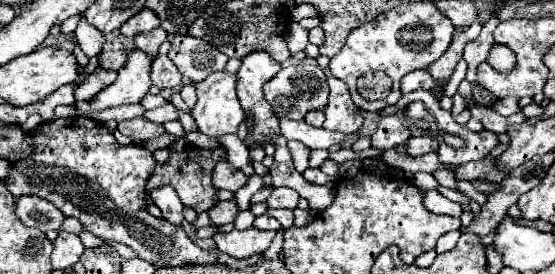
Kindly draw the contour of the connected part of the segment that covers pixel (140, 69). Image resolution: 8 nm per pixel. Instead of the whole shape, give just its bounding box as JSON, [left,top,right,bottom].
[76,49,152,115]

